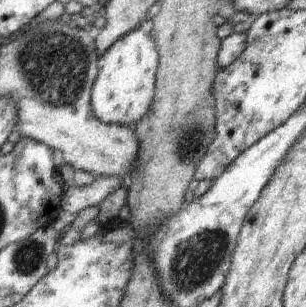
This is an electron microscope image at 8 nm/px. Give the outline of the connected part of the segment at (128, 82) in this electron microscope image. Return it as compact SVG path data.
M133 29L114 42L98 60L99 72L92 86L92 113L104 123L133 129L150 111L153 102L158 52L150 33Z

